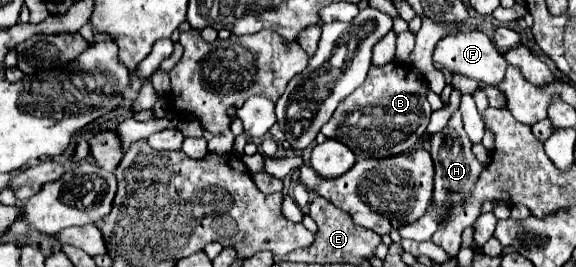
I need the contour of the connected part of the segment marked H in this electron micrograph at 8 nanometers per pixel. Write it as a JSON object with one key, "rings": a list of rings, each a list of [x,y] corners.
{"rings":[[[458,110],[452,114],[448,126],[442,132],[434,134],[430,138],[430,142],[432,142],[430,154],[432,154],[432,160],[434,160],[434,168],[436,168],[432,204],[434,204],[434,208],[440,208],[444,218],[448,218],[448,216],[452,216],[454,208],[462,206],[470,198],[472,188],[476,186],[476,182],[480,178],[480,172],[484,170],[484,164],[472,154],[472,142],[464,132],[462,118],[460,118]]]}

